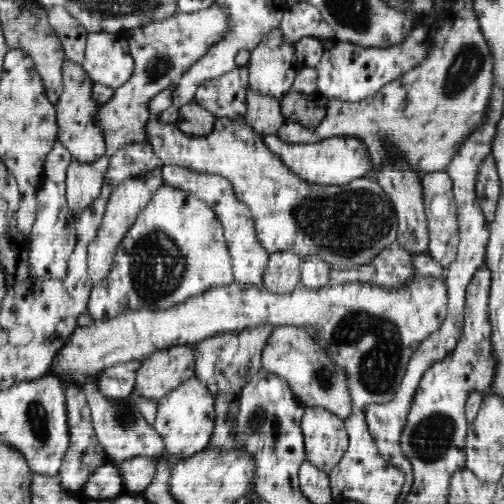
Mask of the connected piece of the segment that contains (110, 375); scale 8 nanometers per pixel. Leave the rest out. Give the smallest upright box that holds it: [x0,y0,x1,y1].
[98,360,141,399]

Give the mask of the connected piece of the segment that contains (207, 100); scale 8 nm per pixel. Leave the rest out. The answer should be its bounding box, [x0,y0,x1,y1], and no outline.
[194,66,248,120]

